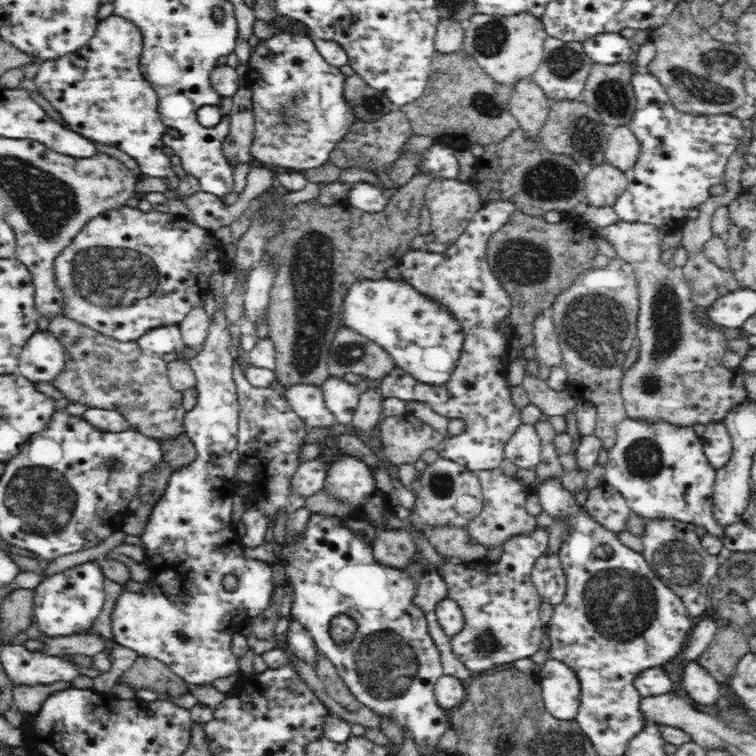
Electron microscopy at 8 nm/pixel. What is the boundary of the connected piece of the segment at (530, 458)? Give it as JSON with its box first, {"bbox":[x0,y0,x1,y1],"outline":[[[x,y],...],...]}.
{"bbox":[504,424,542,468],"outline":[[[523,424],[508,440],[504,450],[505,457],[518,468],[534,468],[542,460],[540,435],[535,425]]]}

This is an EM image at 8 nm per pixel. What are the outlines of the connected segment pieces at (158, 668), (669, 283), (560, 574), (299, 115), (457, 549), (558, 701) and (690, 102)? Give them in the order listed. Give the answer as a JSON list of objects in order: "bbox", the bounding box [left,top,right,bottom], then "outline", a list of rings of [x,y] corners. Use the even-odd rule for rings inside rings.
[{"bbox":[118,658,188,700],"outline":[[[139,658],[118,681],[137,690],[148,690],[156,700],[184,700],[188,696],[185,680],[174,674],[168,665],[152,658]]]},{"bbox":[597,221,750,427],"outline":[[[620,221],[616,224],[612,224],[606,227],[597,228],[597,236],[605,238],[612,244],[615,248],[617,255],[621,259],[624,259],[626,262],[630,263],[633,266],[633,269],[636,272],[638,289],[639,289],[639,314],[637,318],[637,341],[639,342],[639,355],[634,364],[630,365],[630,368],[627,368],[623,372],[623,379],[621,382],[621,395],[625,404],[625,411],[627,412],[627,417],[634,420],[645,420],[645,421],[668,421],[670,424],[678,425],[679,427],[692,427],[694,424],[710,424],[712,422],[722,421],[723,418],[728,414],[729,410],[732,410],[734,405],[739,405],[741,402],[744,402],[748,394],[746,376],[750,373],[746,372],[746,369],[740,368],[740,366],[732,368],[724,368],[722,366],[722,358],[726,354],[726,348],[728,348],[728,342],[726,342],[726,336],[722,330],[716,330],[712,326],[706,326],[698,320],[698,306],[694,301],[694,290],[691,288],[691,282],[688,282],[685,276],[678,274],[676,268],[664,264],[660,260],[662,256],[662,240],[664,240],[664,234],[658,230],[658,226],[646,224],[646,223],[637,223],[637,222],[626,222]],[[639,272],[646,272],[648,276],[642,280],[640,278]]]},{"bbox":[531,553,567,606],"outline":[[[546,553],[536,560],[531,579],[544,602],[556,606],[564,600],[567,582],[565,572],[561,568],[559,553],[556,555]]]},{"bbox":[246,34,356,170],"outline":[[[279,34],[260,40],[249,54],[250,72],[246,86],[252,89],[255,131],[250,155],[262,164],[308,170],[330,160],[330,155],[355,126],[356,115],[344,96],[347,77],[318,53],[309,36]]]},{"bbox":[426,527,489,563],"outline":[[[436,527],[426,535],[430,544],[444,558],[453,558],[462,563],[486,559],[489,549],[483,545],[474,546],[469,536],[466,527]]]},{"bbox":[538,657,581,720],"outline":[[[551,657],[538,668],[541,697],[548,712],[558,720],[575,720],[580,706],[581,684],[567,664]]]},{"bbox":[644,20,754,116],"outline":[[[668,20],[668,26],[650,30],[649,36],[657,52],[644,70],[662,84],[676,110],[714,116],[731,114],[742,104],[754,101],[744,85],[745,73],[749,70],[748,60],[736,43],[730,45],[715,40],[696,22],[676,24],[674,20]]]}]

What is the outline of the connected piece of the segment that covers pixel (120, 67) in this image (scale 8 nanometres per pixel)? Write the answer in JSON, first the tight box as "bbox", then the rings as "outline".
{"bbox":[34,16,174,178],"outline":[[[108,16],[101,20],[96,35],[87,47],[56,60],[42,61],[34,78],[38,93],[42,94],[72,131],[92,142],[100,142],[120,149],[136,159],[141,175],[164,178],[174,170],[170,157],[164,154],[163,140],[168,128],[159,115],[159,97],[155,88],[143,76],[140,59],[143,56],[143,33],[138,25],[122,16]]]}

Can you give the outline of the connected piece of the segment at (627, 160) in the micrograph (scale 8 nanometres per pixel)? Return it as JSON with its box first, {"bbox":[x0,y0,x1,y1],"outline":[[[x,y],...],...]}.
{"bbox":[602,125,640,172],"outline":[[[627,125],[615,126],[610,129],[602,161],[627,172],[635,167],[640,152],[640,142],[632,129]]]}

